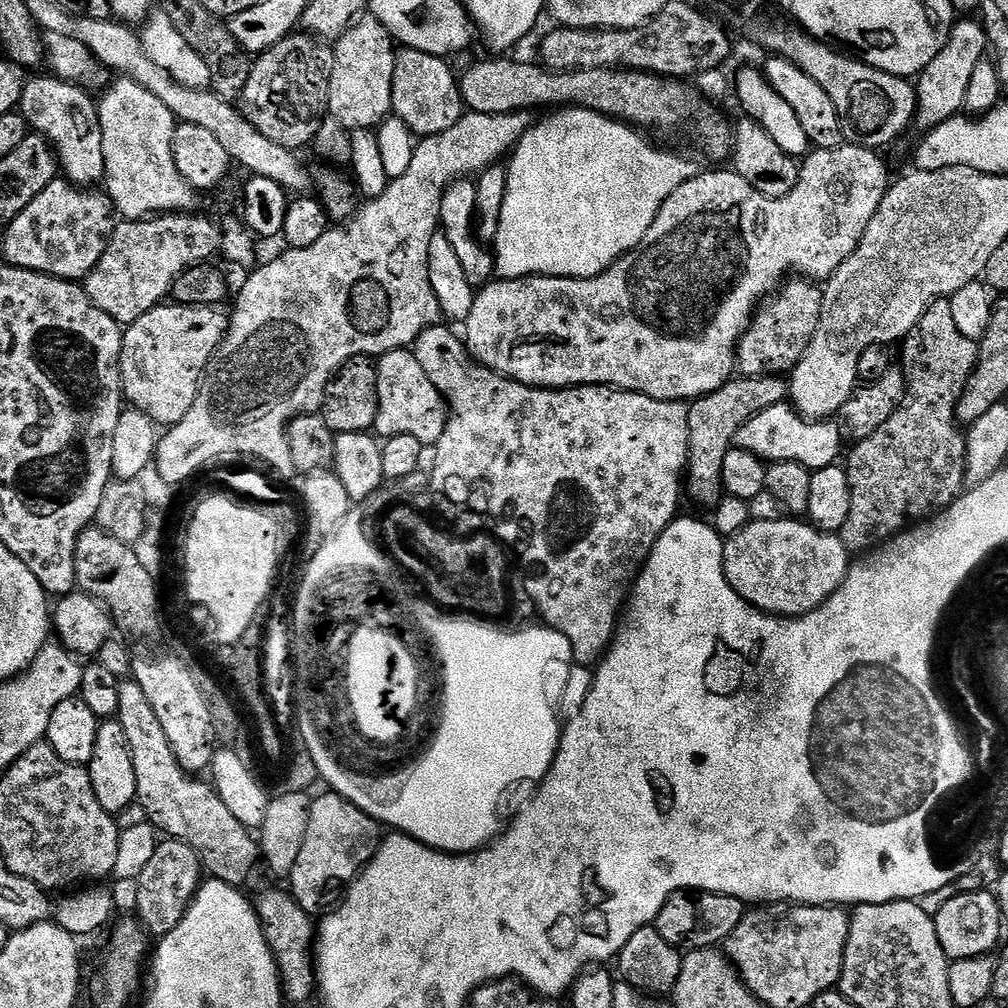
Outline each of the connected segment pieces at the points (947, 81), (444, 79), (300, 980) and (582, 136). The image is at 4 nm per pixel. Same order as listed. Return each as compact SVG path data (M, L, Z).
M960 18L953 23L946 46L942 46L942 50L938 50L938 58L934 58L934 62L930 62L930 66L926 66L926 70L920 73L915 81L916 119L914 124L915 127L920 127L920 130L936 128L942 122L953 120L955 116L961 115L966 102L966 86L970 86L970 77L974 74L974 66L978 66L978 62L985 57L990 48L988 33L985 32L983 23L979 19L972 19L976 18Z
M401 47L396 53L392 82L392 112L399 120L406 122L413 137L423 138L442 134L442 130L450 130L450 126L454 126L454 122L458 122L466 111L464 100L460 97L460 81L457 73L452 73L452 68L448 64L451 63L443 56L426 54L413 48Z
M276 888L266 890L258 898L255 897L254 907L263 926L266 942L272 951L272 957L276 960L280 971L280 982L285 997L296 1004L306 1003L311 996L313 999L317 991L313 952L313 917L301 910L300 903L287 891L279 892Z
M564 106L553 112L556 112L553 116L548 116L545 120L537 119L533 123L532 129L512 149L506 164L508 169L506 198L502 202L500 225L494 241L495 275L501 280L517 280L523 276L566 276L570 280L585 280L602 274L618 258L634 250L634 246L638 246L642 238L646 238L646 230L650 230L662 202L666 202L666 198L670 198L670 194L674 194L674 190L678 190L678 186L682 186L682 182L686 182L694 174L690 161L683 160L680 156L671 156L668 152L656 152L655 146L647 144L635 127L613 120L611 116L603 116L594 110L579 106Z

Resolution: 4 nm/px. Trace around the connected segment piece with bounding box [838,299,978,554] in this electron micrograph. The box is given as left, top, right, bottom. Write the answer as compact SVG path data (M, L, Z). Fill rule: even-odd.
M950 299L935 300L926 310L926 314L922 314L922 318L918 318L914 330L910 330L910 334L905 336L899 345L900 360L898 356L898 364L899 367L904 369L904 377L906 378L906 391L904 392L902 402L899 408L894 410L894 414L890 414L890 418L886 418L886 422L882 422L882 426L878 426L878 430L874 430L874 434L870 434L870 438L861 440L855 445L856 449L849 454L848 464L846 463L852 505L850 506L850 518L846 518L846 526L842 526L842 530L838 535L849 553L867 553L869 550L883 544L885 540L890 540L893 536L897 536L900 532L921 522L931 520L937 512L943 512L945 508L949 508L965 491L966 442L964 441L965 433L962 431L961 425L957 423L956 407L958 406L958 398L962 394L962 390L966 386L966 382L976 365L977 347L977 341L966 338L966 334L962 334L962 330L958 330L958 325L954 323L954 313L950 310Z

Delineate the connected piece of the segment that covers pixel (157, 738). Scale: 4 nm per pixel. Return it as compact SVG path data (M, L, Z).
M121 679L116 693L118 719L122 730L126 730L126 742L134 762L136 799L139 807L144 807L148 815L147 823L165 837L184 841L191 846L201 860L201 867L213 879L224 881L232 887L243 887L257 864L260 864L262 853L257 839L245 824L230 814L230 806L222 802L211 783L203 784L200 781L203 779L185 772L176 761L174 750L170 750L170 742L166 742L162 722L158 722L158 714L154 714L145 692L136 685L136 681Z

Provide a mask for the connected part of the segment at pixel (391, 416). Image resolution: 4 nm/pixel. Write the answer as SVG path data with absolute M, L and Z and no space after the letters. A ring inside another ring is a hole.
M415 351L387 352L379 357L376 373L376 426L375 435L380 438L410 434L425 446L434 446L442 438L442 430L448 421L444 397L426 378L422 366L418 366Z

